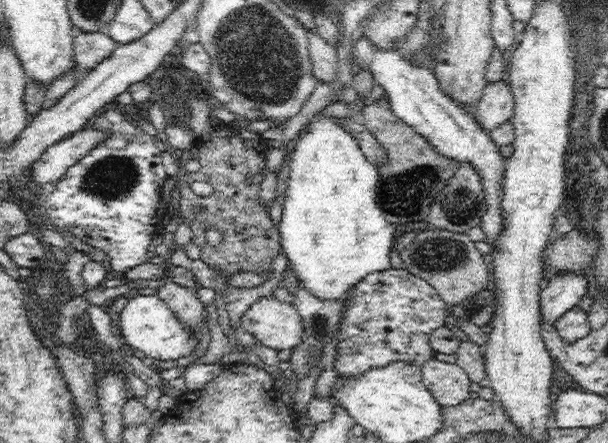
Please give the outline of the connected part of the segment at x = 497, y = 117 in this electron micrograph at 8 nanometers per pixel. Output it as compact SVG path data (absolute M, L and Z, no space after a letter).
M487 82L483 95L475 104L473 117L483 129L491 131L504 122L511 120L514 110L514 99L509 84Z

